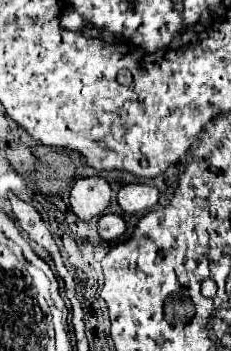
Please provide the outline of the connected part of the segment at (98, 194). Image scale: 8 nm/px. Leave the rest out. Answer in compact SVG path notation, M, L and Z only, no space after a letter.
M80 178L70 190L70 206L80 220L92 220L108 208L110 196L112 190L104 178Z

